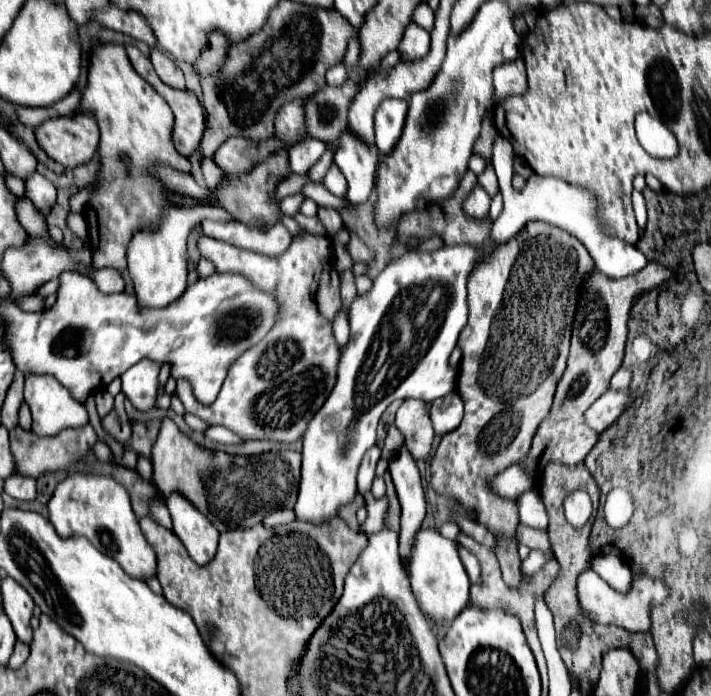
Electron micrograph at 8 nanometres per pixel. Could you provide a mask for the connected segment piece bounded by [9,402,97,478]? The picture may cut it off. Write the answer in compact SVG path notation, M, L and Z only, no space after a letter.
M23 402L21 408L19 408L19 426L15 426L15 428L9 432L9 436L11 436L11 454L13 454L13 458L15 458L15 470L17 470L17 474L23 474L23 476L33 476L33 478L37 478L37 476L41 476L41 474L45 474L45 472L55 472L55 470L67 468L69 462L73 460L73 456L67 452L67 448L69 448L71 442L77 442L77 446L79 446L77 458L83 458L85 452L97 442L97 434L95 434L95 430L93 430L91 424L85 424L85 426L81 426L81 428L65 428L65 430L61 430L59 434L55 434L55 436L45 436L45 438L33 434L33 432L27 430L27 428L31 428L31 412L29 412L27 402Z

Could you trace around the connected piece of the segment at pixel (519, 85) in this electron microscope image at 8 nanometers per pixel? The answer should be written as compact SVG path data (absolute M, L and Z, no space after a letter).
M517 58L517 62L505 62L505 66L497 66L497 70L493 70L493 78L495 78L495 102L501 102L511 94L517 96L525 94L525 90L529 88L521 58Z

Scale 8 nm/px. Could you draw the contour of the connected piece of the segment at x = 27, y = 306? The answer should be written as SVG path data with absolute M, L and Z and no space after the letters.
M19 296L17 300L17 306L21 308L21 310L25 310L25 312L37 312L37 310L41 310L43 308L43 298L39 298L39 296Z

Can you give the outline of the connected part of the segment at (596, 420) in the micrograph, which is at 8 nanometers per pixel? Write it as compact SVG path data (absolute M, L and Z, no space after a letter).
M607 390L601 400L596 400L583 414L585 424L589 428L593 428L595 432L605 430L609 424L613 424L617 420L617 416L625 410L629 402L629 390L621 390L621 392L613 392Z

